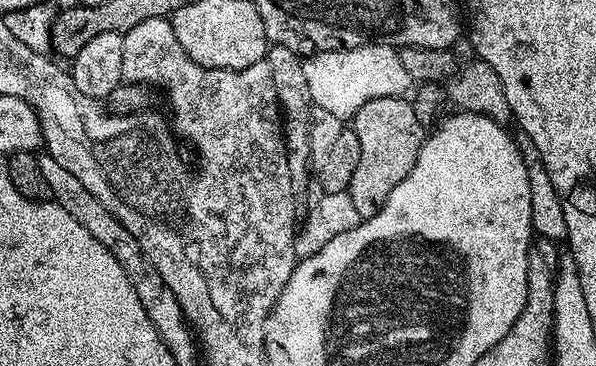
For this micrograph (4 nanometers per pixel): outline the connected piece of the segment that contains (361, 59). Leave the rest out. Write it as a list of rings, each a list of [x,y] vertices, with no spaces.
[[[364,44],[343,52],[318,52],[304,60],[304,69],[313,105],[330,110],[330,114],[338,114],[343,121],[355,116],[370,98],[404,96],[410,86],[399,51],[390,44]]]

